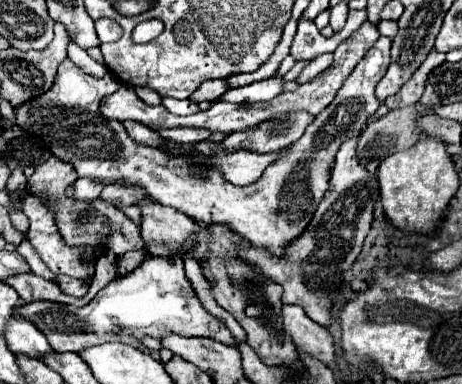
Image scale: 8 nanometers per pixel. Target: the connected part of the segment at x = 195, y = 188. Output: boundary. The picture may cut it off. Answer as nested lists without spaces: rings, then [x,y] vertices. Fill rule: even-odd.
[[[380,37],[360,65],[354,67],[334,101],[314,117],[306,133],[288,147],[286,155],[268,165],[258,181],[246,187],[230,185],[222,171],[214,167],[192,163],[188,157],[170,155],[162,149],[132,141],[120,121],[106,119],[100,111],[102,97],[120,87],[114,75],[106,75],[102,79],[90,77],[70,59],[60,63],[54,85],[44,95],[16,107],[16,123],[28,133],[42,135],[52,155],[70,163],[78,177],[110,181],[112,185],[124,187],[142,187],[154,203],[178,209],[196,223],[226,225],[250,243],[266,247],[272,255],[282,255],[286,241],[290,243],[306,229],[320,199],[324,197],[334,157],[342,141],[356,139],[366,121],[382,105],[374,89],[390,65],[390,43],[392,41],[388,37]]]

